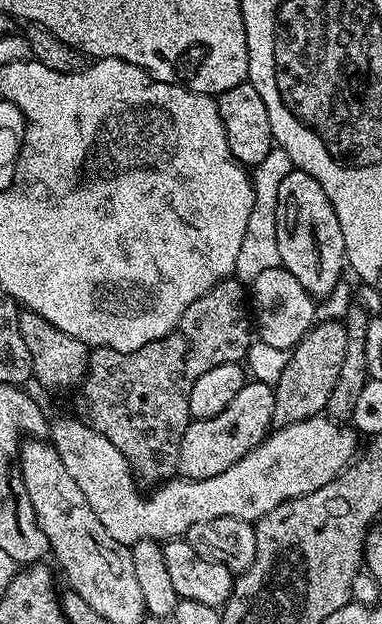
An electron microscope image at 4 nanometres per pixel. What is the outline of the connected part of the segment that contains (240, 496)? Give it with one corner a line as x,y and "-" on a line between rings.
321,413
289,427
275,428
267,439
262,440
253,451
246,453
242,461
230,465
226,473
218,473
218,477
173,477
167,483
159,484
153,490
156,492
147,499
140,495
141,488
126,457
122,457
122,453
118,453
118,449
114,449
114,445
110,445
110,441
106,441
102,433
88,426
83,418
54,420
50,436
52,448
56,450
58,457
62,457
62,465
66,465
70,477
74,477
78,489
82,489
86,501
90,501
90,509
98,513
98,521
106,525
106,533
110,533
114,541
129,545
143,539
167,541
184,537
187,536
190,525
198,525
198,521
214,521
214,517
238,517
249,521
261,519
263,515
270,513
270,509
302,497
314,489
322,489
322,485
337,479
340,472
357,458
356,439
358,440
357,432
351,426
341,425
337,420

